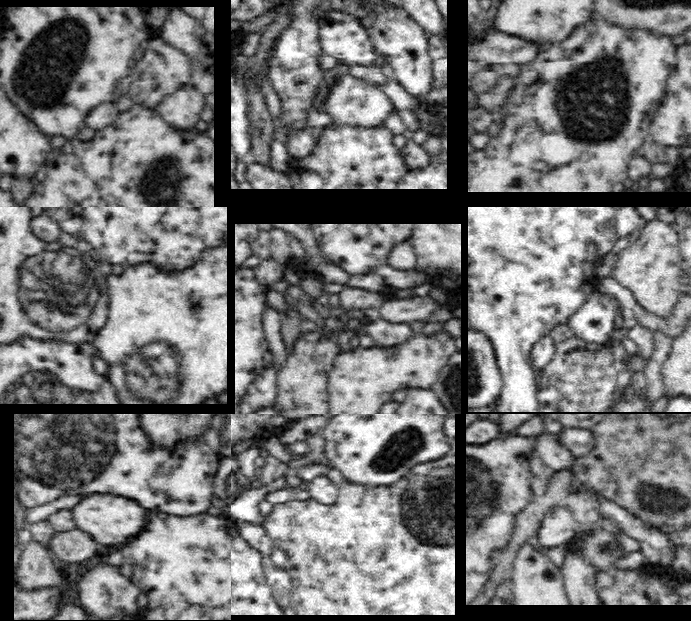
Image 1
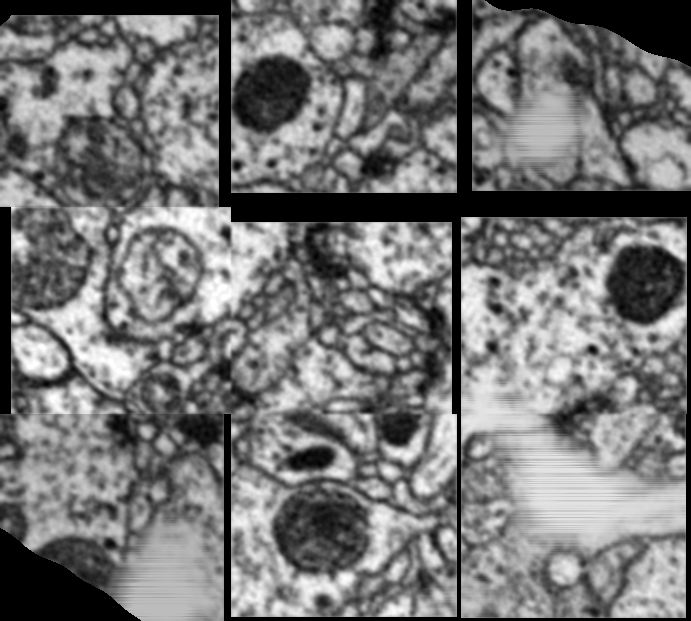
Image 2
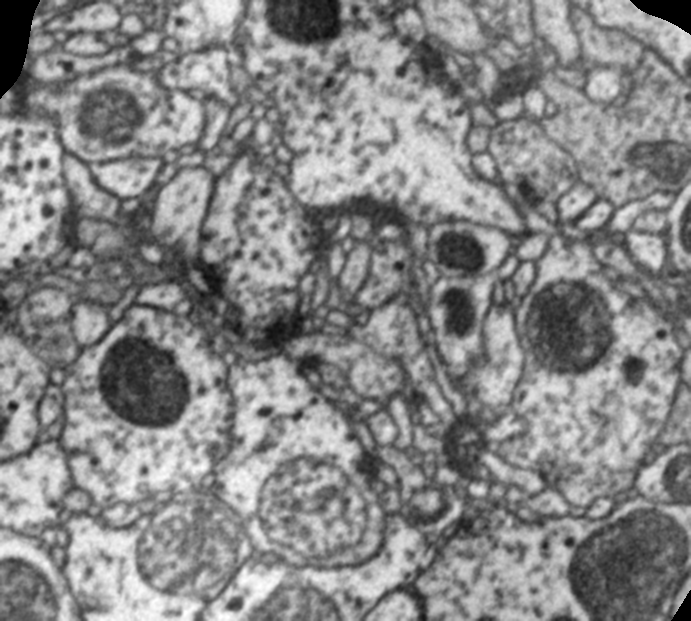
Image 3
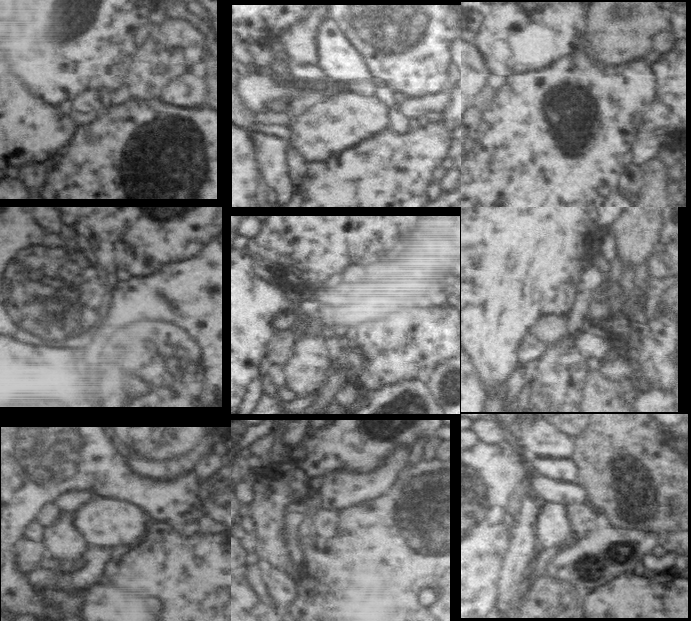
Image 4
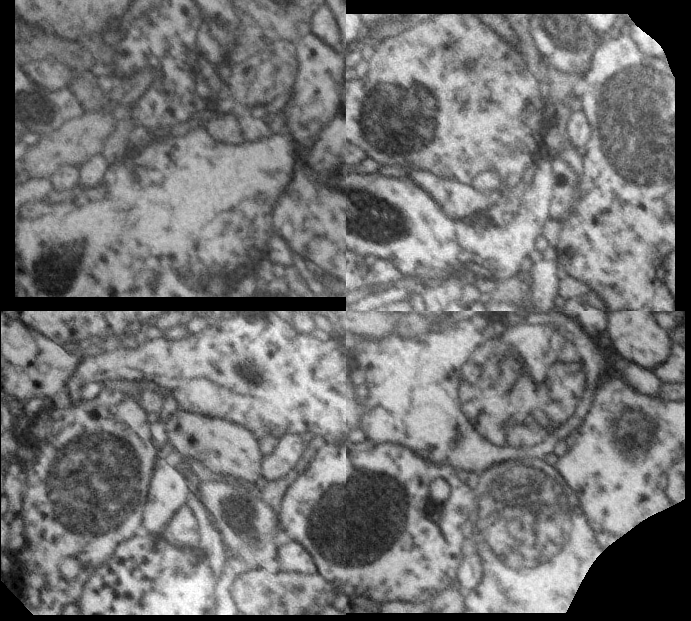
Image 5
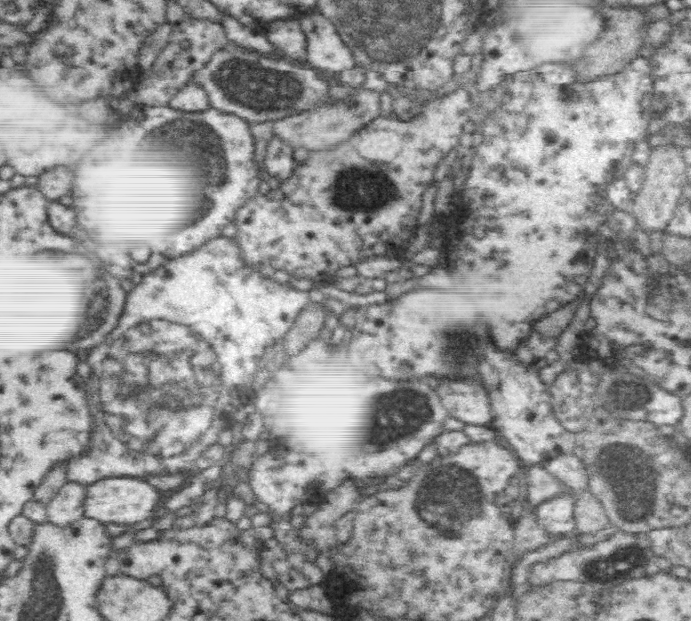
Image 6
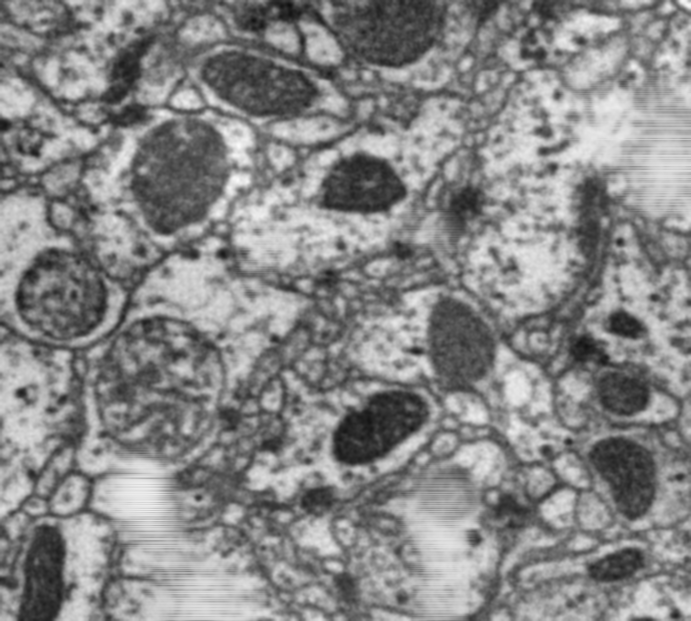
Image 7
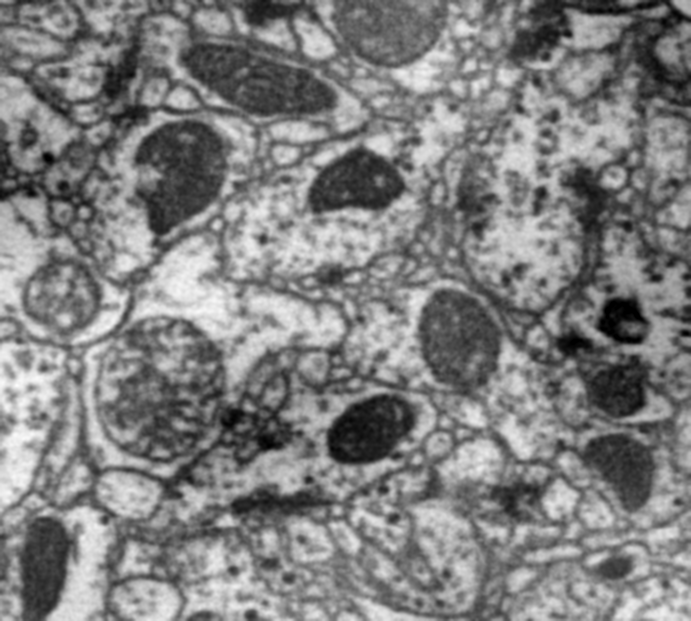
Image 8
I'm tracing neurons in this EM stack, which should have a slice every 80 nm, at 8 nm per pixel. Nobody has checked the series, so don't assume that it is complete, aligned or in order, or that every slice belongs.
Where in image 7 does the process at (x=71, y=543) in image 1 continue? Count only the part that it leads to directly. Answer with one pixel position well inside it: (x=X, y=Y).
(x=72, y=495)

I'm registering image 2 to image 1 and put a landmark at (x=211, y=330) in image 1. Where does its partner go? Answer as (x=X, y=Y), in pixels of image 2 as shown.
(x=229, y=266)

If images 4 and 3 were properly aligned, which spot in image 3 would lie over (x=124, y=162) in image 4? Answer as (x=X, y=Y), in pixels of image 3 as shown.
(x=117, y=413)

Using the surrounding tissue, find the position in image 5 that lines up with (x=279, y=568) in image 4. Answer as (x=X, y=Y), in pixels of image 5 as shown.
(x=550, y=191)

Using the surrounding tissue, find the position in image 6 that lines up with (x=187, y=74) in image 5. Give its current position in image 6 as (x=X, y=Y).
(x=626, y=337)

